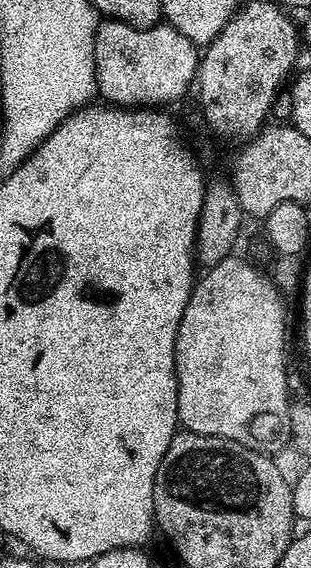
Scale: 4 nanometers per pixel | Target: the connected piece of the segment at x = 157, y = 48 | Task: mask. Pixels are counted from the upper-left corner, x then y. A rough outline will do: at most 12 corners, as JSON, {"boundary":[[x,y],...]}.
{"boundary":[[161,22],[96,29],[96,91],[118,108],[180,100],[197,45]]}

